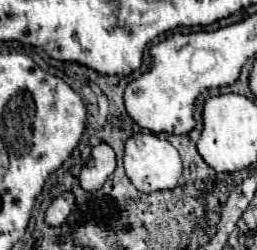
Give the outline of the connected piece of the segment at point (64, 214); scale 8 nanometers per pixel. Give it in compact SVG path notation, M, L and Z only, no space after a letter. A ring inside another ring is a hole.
M70 191L58 195L58 197L50 203L50 207L48 207L48 211L46 211L46 223L52 225L52 227L62 225L62 223L68 219L72 207L74 207L74 195L72 195Z

